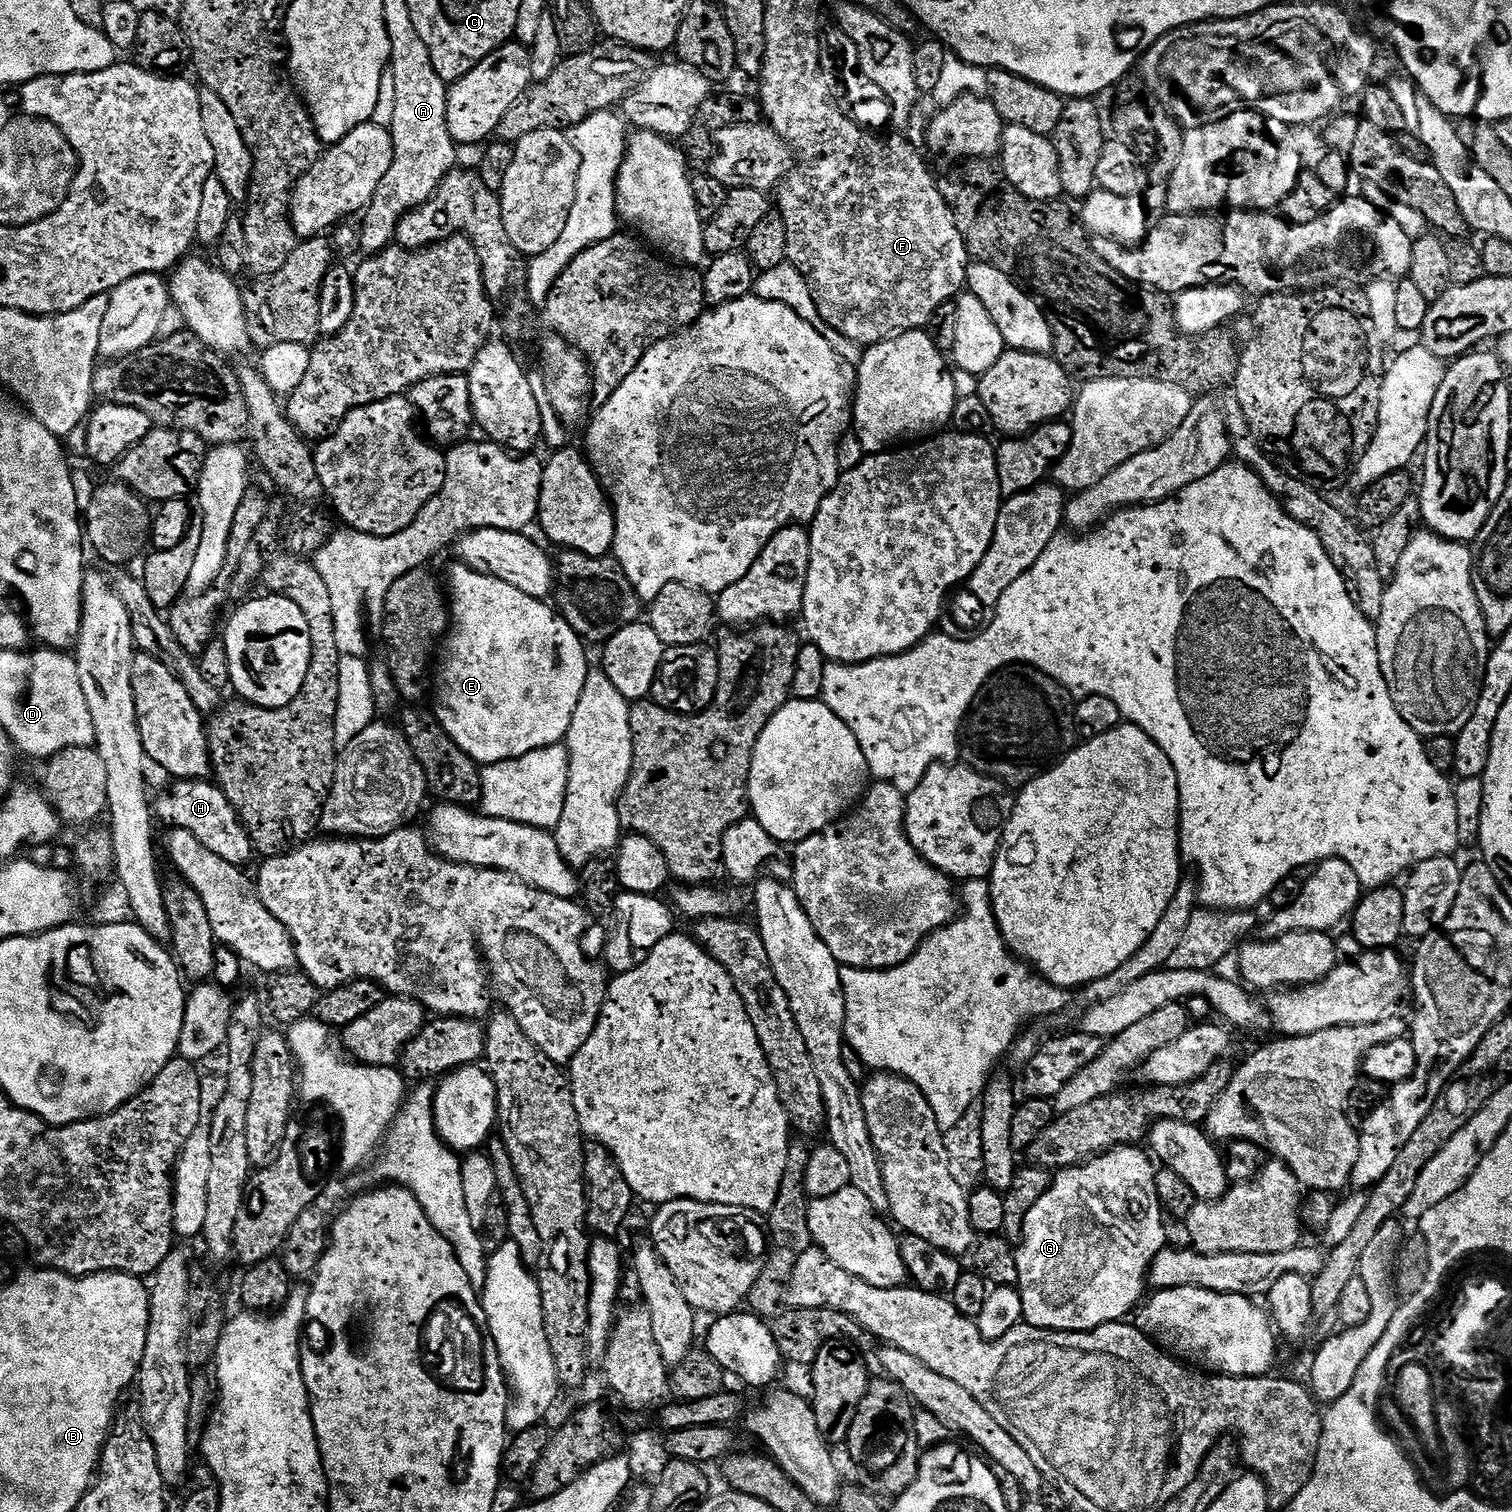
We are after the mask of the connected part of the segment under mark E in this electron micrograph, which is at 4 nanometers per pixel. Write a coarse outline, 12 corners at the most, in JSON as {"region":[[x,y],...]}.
{"region":[[456,562],[434,715],[480,766],[561,743],[590,671],[551,603]]}

